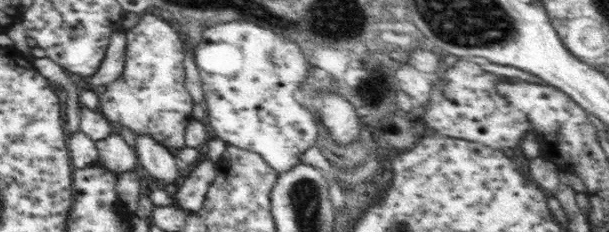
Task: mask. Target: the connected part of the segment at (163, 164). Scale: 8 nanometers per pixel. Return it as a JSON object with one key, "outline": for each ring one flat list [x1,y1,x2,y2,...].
{"outline":[[136,135,135,140,137,157,141,166,148,171,148,179,170,187,176,186,184,174,180,161,150,135]]}

